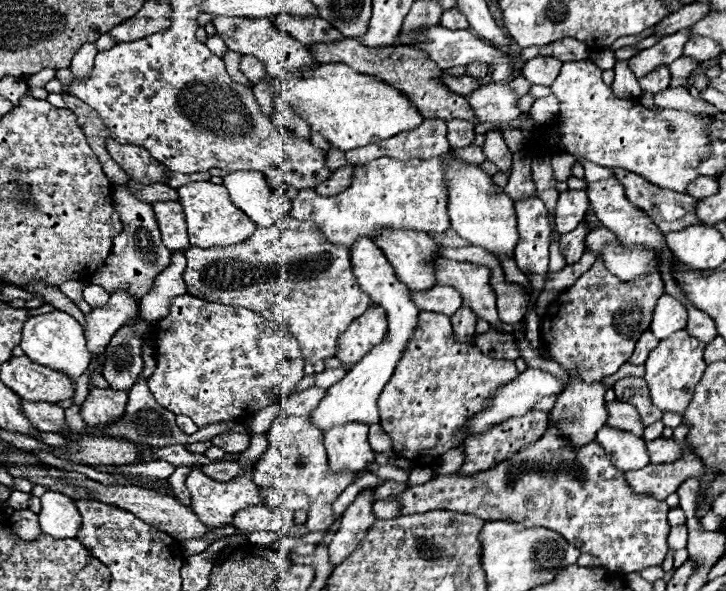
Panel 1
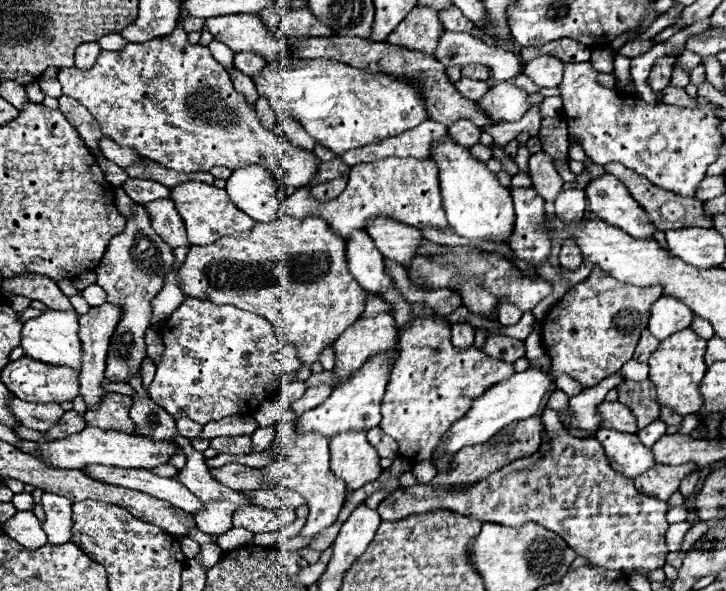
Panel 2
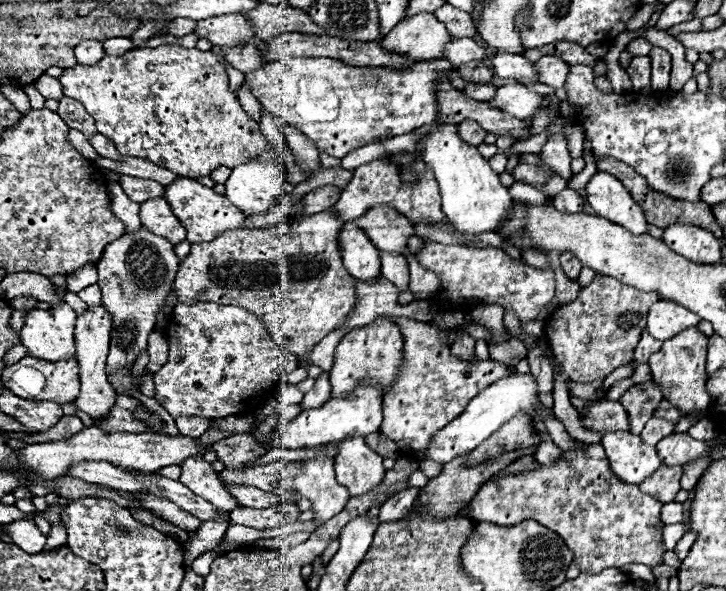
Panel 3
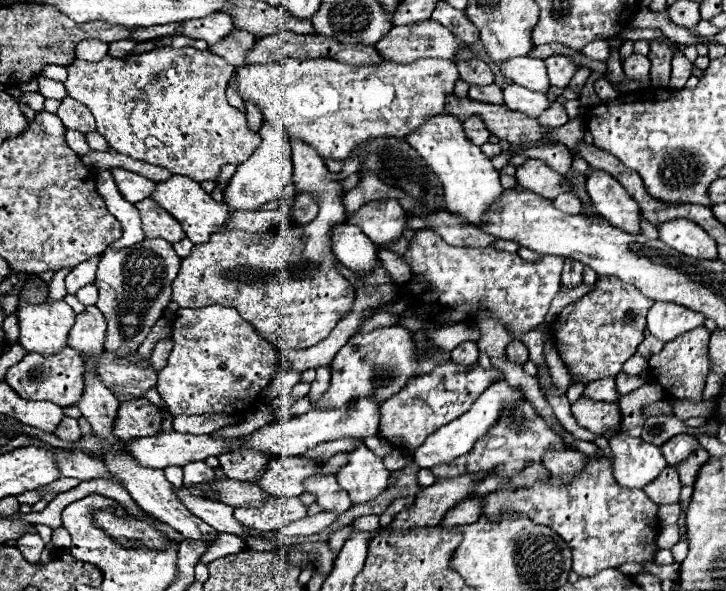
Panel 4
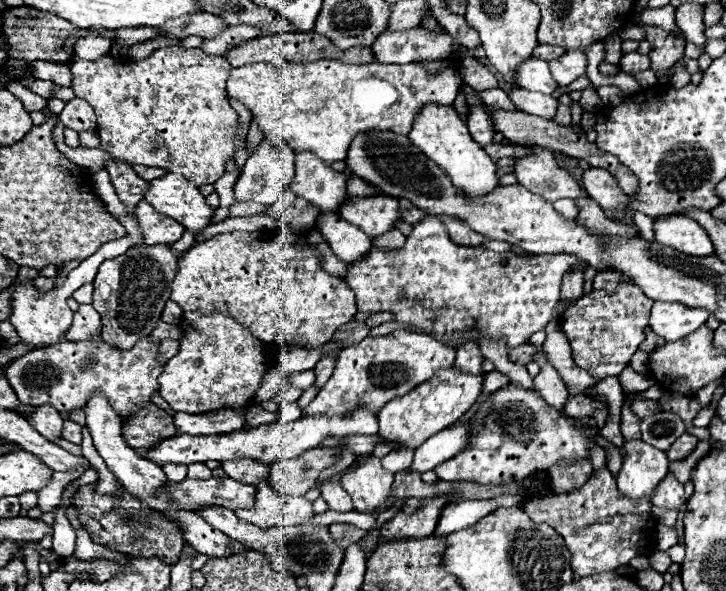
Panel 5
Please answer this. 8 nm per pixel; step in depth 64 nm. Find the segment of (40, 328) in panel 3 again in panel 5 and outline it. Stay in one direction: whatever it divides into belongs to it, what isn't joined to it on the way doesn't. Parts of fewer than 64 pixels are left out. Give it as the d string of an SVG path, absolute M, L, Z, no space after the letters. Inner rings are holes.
M98 170L98 172L92 176L92 182L94 182L96 192L104 198L104 202L106 202L106 206L108 206L108 212L110 212L112 216L116 216L118 222L124 224L124 228L128 230L128 236L126 236L124 240L116 240L116 242L108 242L106 246L100 246L100 250L98 250L96 254L92 254L92 258L86 258L78 268L70 270L70 274L66 276L66 280L64 280L64 284L62 284L60 288L54 288L54 290L50 290L50 292L38 292L32 280L24 280L24 282L20 282L20 284L14 282L16 292L12 292L12 296L10 296L10 298L12 298L12 304L10 304L8 322L16 328L18 336L20 336L24 342L28 342L28 344L34 344L34 346L52 346L52 344L58 344L58 342L62 340L64 332L70 328L70 324L72 324L72 314L74 314L74 312L68 308L68 302L66 302L66 300L68 300L80 286L84 286L84 284L88 284L88 282L94 282L94 276L96 276L96 270L98 270L100 262L104 262L104 260L108 260L108 258L116 258L116 256L120 256L120 254L126 254L126 250L128 250L130 246L134 246L134 244L142 244L142 230L140 230L140 226L138 226L138 222L136 222L136 216L134 216L134 214L128 216L128 214L126 214L126 206L124 206L122 202L118 202L118 196L116 196L116 192L114 192L114 188L112 188L112 184L110 184L108 172L106 172L106 170Z

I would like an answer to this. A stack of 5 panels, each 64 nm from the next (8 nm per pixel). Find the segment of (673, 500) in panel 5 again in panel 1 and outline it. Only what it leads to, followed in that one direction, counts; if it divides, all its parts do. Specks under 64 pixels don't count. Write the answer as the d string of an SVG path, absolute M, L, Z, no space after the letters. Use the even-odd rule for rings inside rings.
M686 454L682 460L672 464L650 464L636 472L626 472L626 480L636 494L648 494L658 500L666 500L680 484L688 478L700 478L704 474L704 464Z

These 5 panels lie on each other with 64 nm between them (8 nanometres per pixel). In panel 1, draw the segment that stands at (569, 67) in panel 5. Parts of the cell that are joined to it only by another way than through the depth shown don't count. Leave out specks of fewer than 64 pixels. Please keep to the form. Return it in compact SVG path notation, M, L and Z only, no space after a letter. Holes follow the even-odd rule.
M538 56L522 66L522 76L538 86L552 86L558 78L562 62L556 58Z

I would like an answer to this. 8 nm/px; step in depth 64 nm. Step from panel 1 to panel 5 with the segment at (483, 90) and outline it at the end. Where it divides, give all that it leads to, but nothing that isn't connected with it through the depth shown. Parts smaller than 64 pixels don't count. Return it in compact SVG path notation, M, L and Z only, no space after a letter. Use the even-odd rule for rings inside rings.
M520 88L520 90L510 90L510 98L512 98L516 110L524 110L526 114L542 116L546 120L552 120L558 112L558 100L548 94L528 92L528 90Z

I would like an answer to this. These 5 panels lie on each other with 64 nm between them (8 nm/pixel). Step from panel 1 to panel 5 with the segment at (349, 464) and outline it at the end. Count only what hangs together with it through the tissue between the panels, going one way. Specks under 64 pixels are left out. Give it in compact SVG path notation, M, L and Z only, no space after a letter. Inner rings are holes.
M364 454L358 460L358 466L346 472L340 480L342 488L352 496L354 510L362 514L376 516L376 508L384 506L392 492L394 474L382 468L380 458Z

